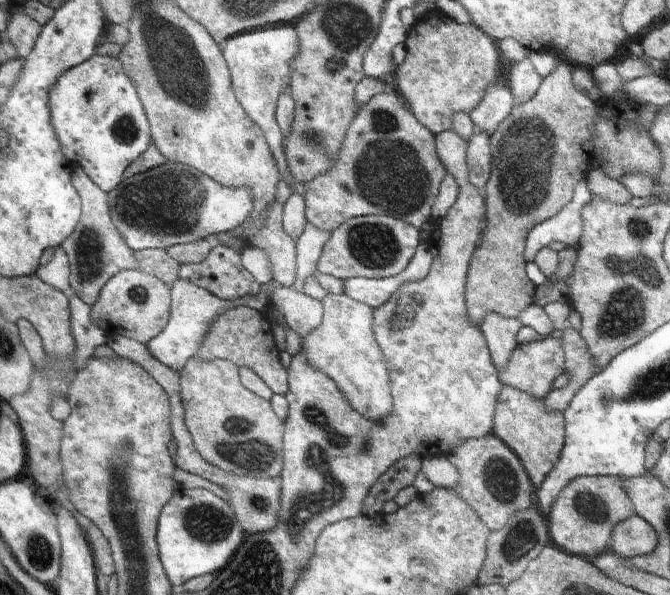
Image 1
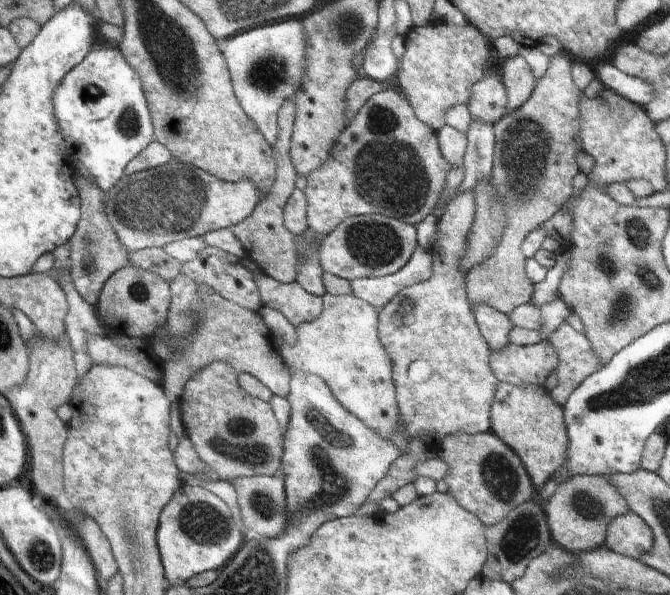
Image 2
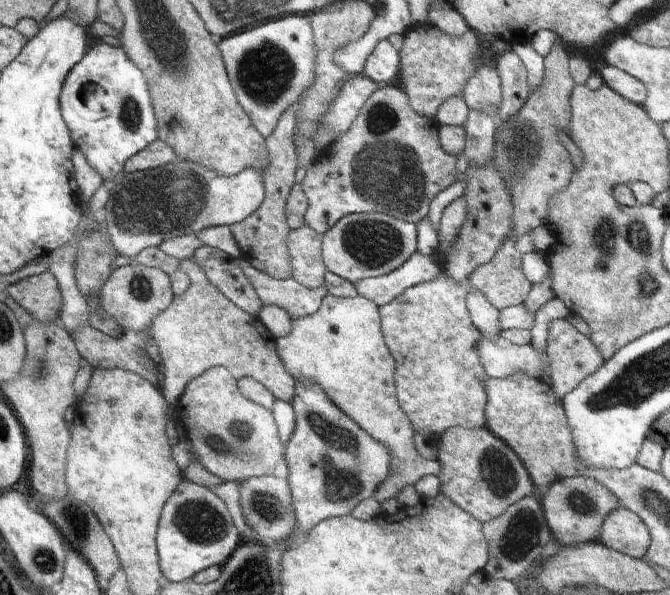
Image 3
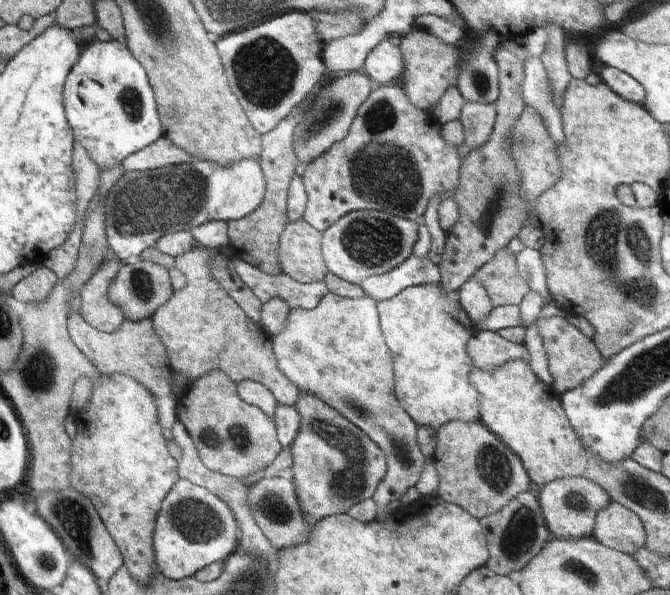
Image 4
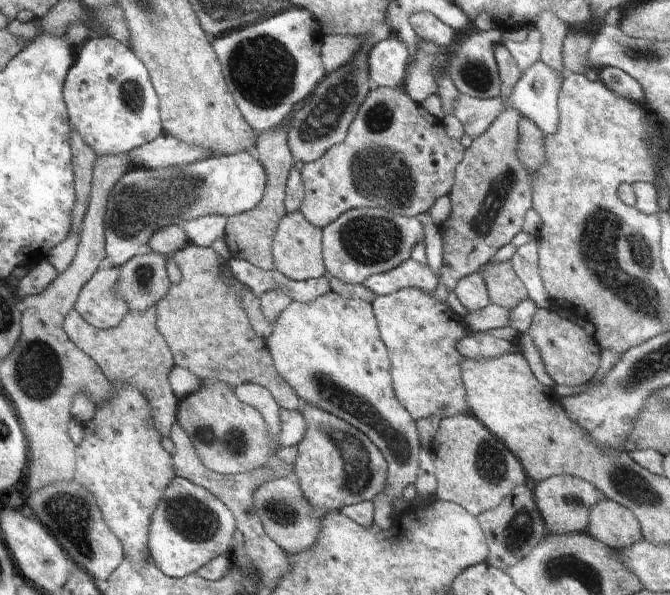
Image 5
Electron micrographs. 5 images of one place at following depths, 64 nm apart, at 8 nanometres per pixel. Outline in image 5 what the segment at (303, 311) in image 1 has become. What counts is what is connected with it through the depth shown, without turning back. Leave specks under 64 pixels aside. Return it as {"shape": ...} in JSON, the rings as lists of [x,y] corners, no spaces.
{"shape":[[[232,258],[227,264],[235,278],[246,284],[257,298],[266,294],[266,290],[278,288],[286,292],[291,301],[312,304],[318,296],[331,292],[326,278],[294,281],[278,271],[264,271],[241,259]]]}

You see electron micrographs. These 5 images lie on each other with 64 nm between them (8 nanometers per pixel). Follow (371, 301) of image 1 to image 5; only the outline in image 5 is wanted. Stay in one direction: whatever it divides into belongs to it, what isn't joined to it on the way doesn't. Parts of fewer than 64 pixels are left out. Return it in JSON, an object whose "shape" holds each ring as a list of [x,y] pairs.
{"shape":[[[409,259],[397,268],[370,276],[362,282],[374,295],[390,295],[406,288],[418,288],[426,294],[433,294],[438,287],[438,276],[428,264],[420,266],[416,260]]]}

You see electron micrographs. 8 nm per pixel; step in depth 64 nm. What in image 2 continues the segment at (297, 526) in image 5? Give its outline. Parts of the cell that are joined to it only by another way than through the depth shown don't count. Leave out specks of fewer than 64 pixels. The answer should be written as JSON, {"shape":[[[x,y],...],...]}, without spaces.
{"shape":[[[260,475],[240,477],[228,481],[235,488],[241,523],[248,536],[278,536],[288,522],[286,518],[286,495],[284,481],[280,477]]]}

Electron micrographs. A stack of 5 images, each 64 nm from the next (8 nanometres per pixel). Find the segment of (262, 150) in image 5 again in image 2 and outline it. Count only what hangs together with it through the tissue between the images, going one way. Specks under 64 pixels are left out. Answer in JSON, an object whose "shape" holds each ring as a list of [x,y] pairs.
{"shape":[[[286,99],[277,114],[279,135],[277,142],[272,146],[275,158],[275,179],[269,192],[256,205],[255,211],[242,222],[229,229],[240,239],[247,256],[257,262],[261,272],[272,277],[282,284],[294,283],[297,280],[297,248],[295,236],[285,227],[283,208],[295,189],[296,172],[289,152],[294,132],[296,107],[293,99]]]}

